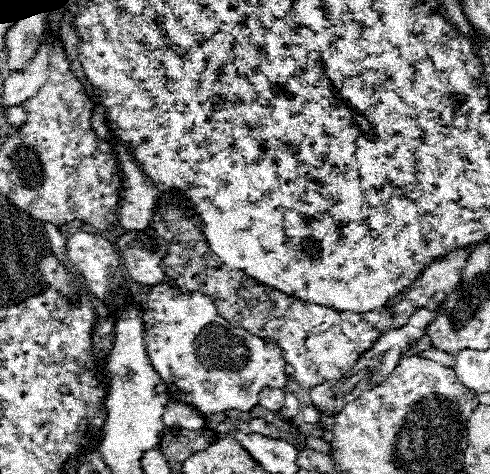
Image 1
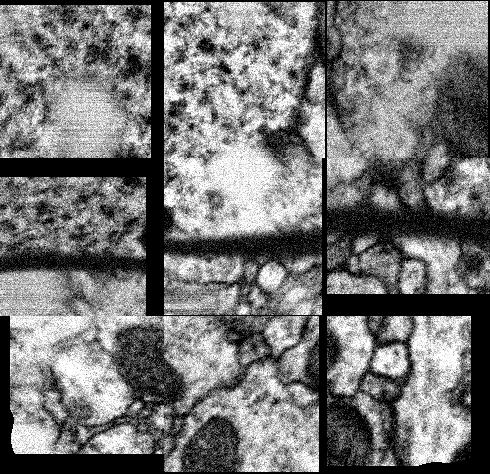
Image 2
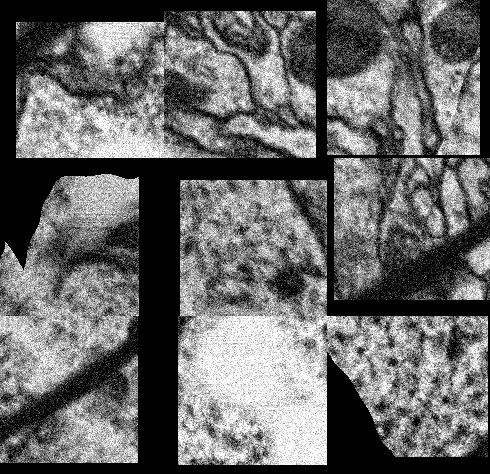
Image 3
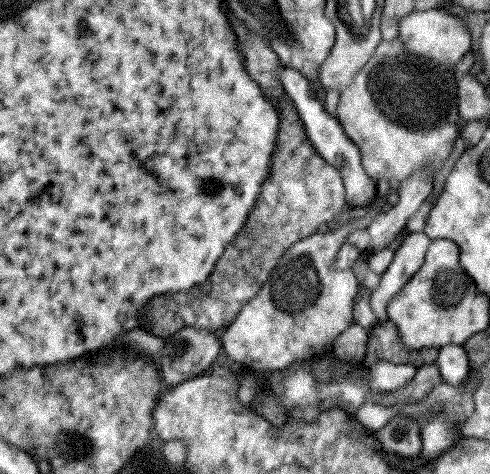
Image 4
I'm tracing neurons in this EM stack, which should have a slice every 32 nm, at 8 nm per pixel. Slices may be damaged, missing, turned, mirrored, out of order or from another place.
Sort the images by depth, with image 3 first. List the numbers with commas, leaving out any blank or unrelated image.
3, 4, 1, 2

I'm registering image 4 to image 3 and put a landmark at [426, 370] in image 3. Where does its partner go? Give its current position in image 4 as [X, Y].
[0, 197]

